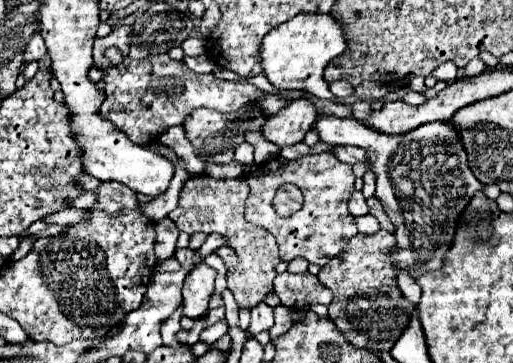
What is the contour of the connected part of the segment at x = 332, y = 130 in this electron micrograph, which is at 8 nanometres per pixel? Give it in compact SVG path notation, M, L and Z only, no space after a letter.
M336 116L318 118L314 126L320 140L330 146L354 144L366 150L368 166L372 166L376 176L376 198L396 226L396 246L390 252L396 276L412 268L424 272L442 268L462 212L472 196L484 188L468 166L460 132L454 128L452 120L428 122L404 136L384 136L364 128L364 124L354 118Z

